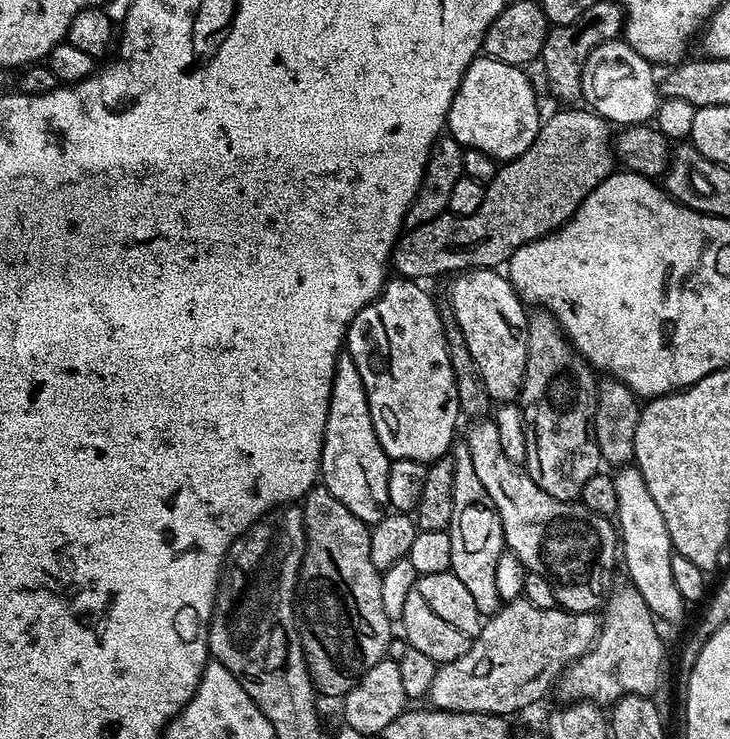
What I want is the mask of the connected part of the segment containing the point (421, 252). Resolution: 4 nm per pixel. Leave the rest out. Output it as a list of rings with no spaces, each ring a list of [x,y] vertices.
[[[568,106],[565,112],[556,112],[552,117],[545,119],[540,125],[538,134],[534,138],[534,142],[530,146],[530,150],[526,150],[526,154],[522,154],[518,158],[501,163],[496,169],[494,178],[488,183],[484,190],[484,197],[482,198],[482,206],[478,206],[478,210],[474,210],[474,214],[466,214],[465,216],[456,216],[452,212],[443,212],[438,218],[434,218],[430,222],[426,222],[417,228],[409,228],[401,235],[400,239],[396,242],[396,249],[392,252],[391,267],[396,268],[401,277],[414,280],[417,282],[427,281],[427,276],[444,276],[447,272],[451,274],[459,274],[465,270],[474,268],[491,268],[493,270],[499,269],[501,266],[507,265],[508,259],[514,254],[514,250],[518,250],[522,246],[526,246],[535,240],[541,240],[544,236],[549,236],[551,232],[555,232],[557,228],[561,228],[568,219],[575,214],[580,208],[580,203],[589,196],[596,187],[607,176],[612,175],[614,169],[617,167],[618,161],[614,155],[614,128],[608,121],[597,116],[591,110],[585,110],[580,106]]]

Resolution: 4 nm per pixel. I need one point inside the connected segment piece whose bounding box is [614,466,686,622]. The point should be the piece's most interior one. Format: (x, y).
(647, 551)

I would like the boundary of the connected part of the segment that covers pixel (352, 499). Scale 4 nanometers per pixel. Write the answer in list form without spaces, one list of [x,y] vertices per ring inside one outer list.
[[[341,354],[334,370],[319,479],[323,487],[328,488],[330,494],[334,494],[334,498],[338,498],[338,502],[350,510],[350,514],[354,514],[354,518],[371,526],[382,519],[389,507],[386,494],[389,463],[388,455],[378,442],[378,434],[374,434],[362,374],[358,374],[358,366],[354,366],[351,356]]]

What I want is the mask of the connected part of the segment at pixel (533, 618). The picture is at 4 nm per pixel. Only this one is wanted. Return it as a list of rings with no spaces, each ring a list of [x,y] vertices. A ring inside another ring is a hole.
[[[523,598],[501,603],[499,610],[481,623],[474,646],[462,658],[437,667],[427,703],[442,711],[511,717],[511,712],[520,712],[538,703],[551,688],[553,691],[565,670],[592,649],[601,623],[596,612],[543,608]]]

